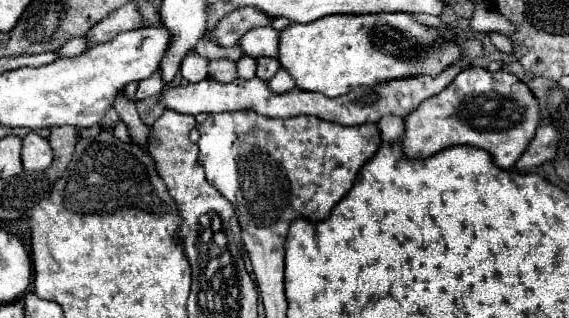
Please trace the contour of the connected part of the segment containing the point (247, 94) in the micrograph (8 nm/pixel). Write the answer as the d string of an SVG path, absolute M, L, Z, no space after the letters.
M474 38L466 40L466 42L460 42L460 48L462 48L462 60L454 62L450 68L446 68L436 78L418 76L418 78L410 78L410 80L392 80L392 82L384 82L384 84L378 84L378 86L358 88L356 94L344 94L344 96L338 96L338 98L324 98L324 94L304 92L300 88L292 88L284 94L278 94L278 92L270 90L264 80L254 76L252 80L238 80L236 78L230 84L218 82L214 78L206 78L206 80L188 84L186 88L182 88L182 86L168 88L166 86L164 92L162 92L162 104L170 110L176 110L176 112L182 112L182 114L192 114L192 116L196 116L198 112L212 114L212 112L226 112L226 110L254 110L254 112L258 112L262 116L270 116L270 118L292 118L292 116L300 116L300 114L310 114L310 116L316 116L320 120L338 122L342 126L376 124L386 114L396 114L400 118L408 116L412 110L418 108L418 104L422 100L442 92L456 78L458 72L468 68L472 64L472 60L482 54L482 44Z

